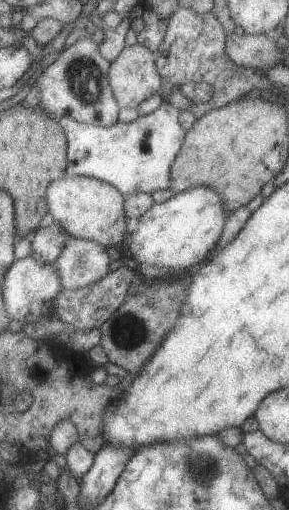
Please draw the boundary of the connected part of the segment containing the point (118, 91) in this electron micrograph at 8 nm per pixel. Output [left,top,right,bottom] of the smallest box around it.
[107,42,163,109]

